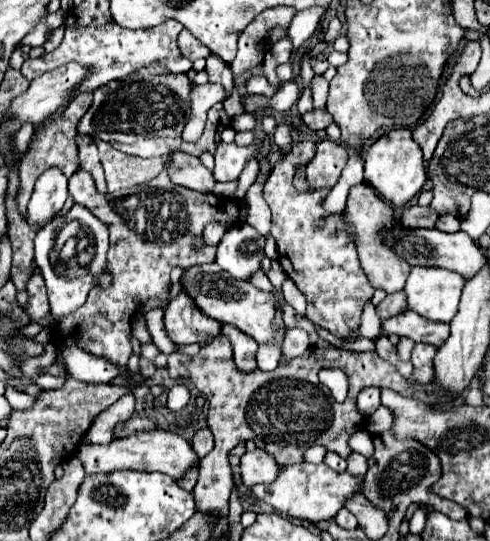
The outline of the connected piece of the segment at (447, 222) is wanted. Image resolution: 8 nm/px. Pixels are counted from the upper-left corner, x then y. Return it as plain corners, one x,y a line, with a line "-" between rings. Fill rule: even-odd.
442,215
436,221
436,227
440,231
446,231
446,233
456,233
456,231
460,231
460,219
458,217
452,217
452,215

